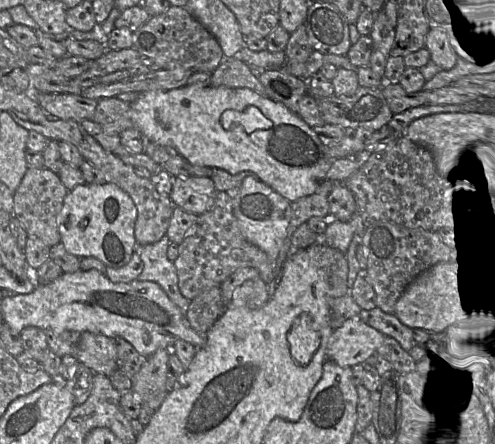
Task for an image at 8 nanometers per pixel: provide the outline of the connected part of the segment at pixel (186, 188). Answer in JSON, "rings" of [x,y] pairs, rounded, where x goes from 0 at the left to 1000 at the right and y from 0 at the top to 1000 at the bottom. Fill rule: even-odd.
{"rings":[[[349,399],[339,441],[354,464],[402,486],[430,464],[436,432],[424,399]]]}

